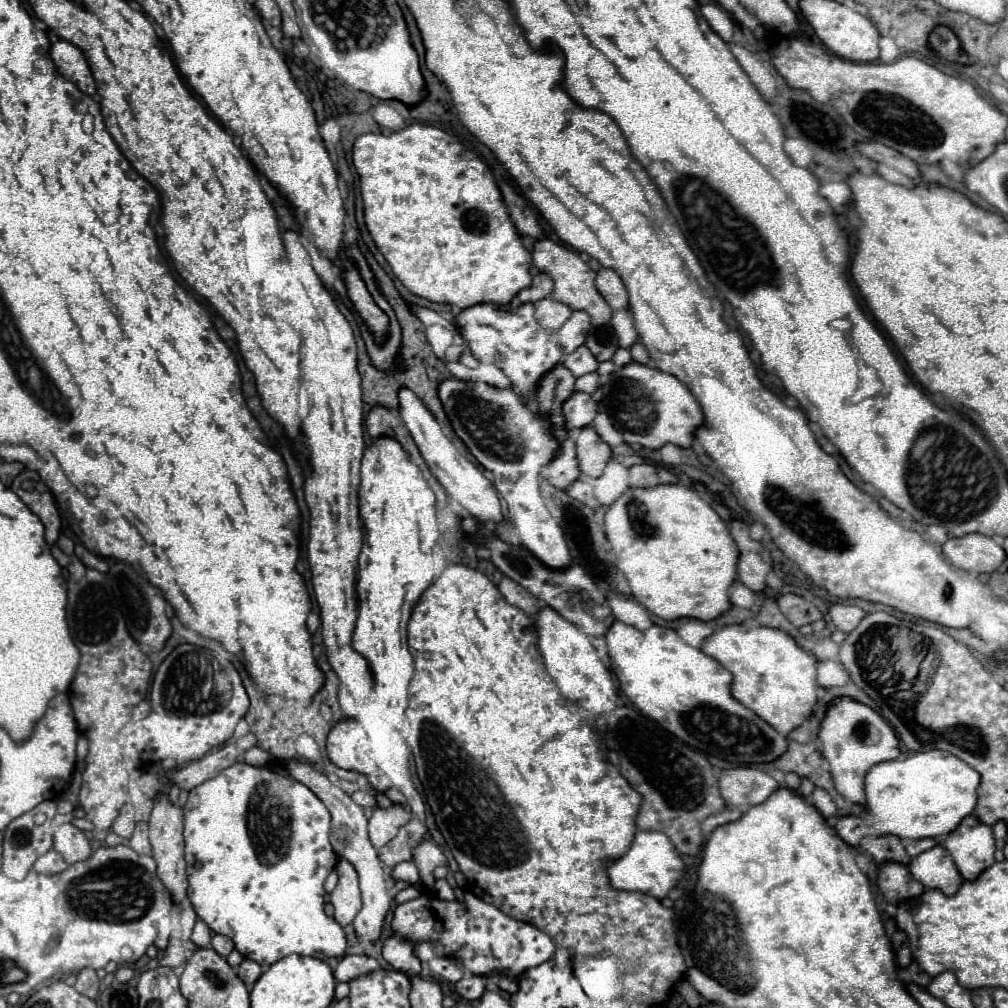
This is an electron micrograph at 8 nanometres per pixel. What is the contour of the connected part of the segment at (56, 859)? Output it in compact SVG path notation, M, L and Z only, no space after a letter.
M49 850L41 858L37 858L37 862L35 862L33 868L39 874L57 874L57 872L61 872L61 870L67 868L67 862L61 858L61 854L57 854L55 850Z

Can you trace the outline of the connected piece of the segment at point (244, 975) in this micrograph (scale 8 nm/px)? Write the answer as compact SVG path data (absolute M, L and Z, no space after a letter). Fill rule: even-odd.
M243 960L243 964L237 968L237 974L239 974L239 978L251 988L251 986L259 980L259 976L263 974L263 970L261 970L261 966L259 966L257 962L253 962L253 960Z

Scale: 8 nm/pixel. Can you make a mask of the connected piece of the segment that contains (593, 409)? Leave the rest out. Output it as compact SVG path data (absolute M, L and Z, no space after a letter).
M573 392L565 402L563 402L563 416L565 416L565 428L575 430L575 428L587 428L597 416L597 404L591 398L591 394L585 392Z

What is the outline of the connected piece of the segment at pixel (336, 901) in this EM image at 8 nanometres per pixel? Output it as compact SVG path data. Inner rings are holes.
M339 858L335 870L339 874L339 882L335 890L331 892L331 904L335 906L335 920L341 926L347 926L353 922L355 914L361 910L359 880L353 864L347 862L345 858Z

